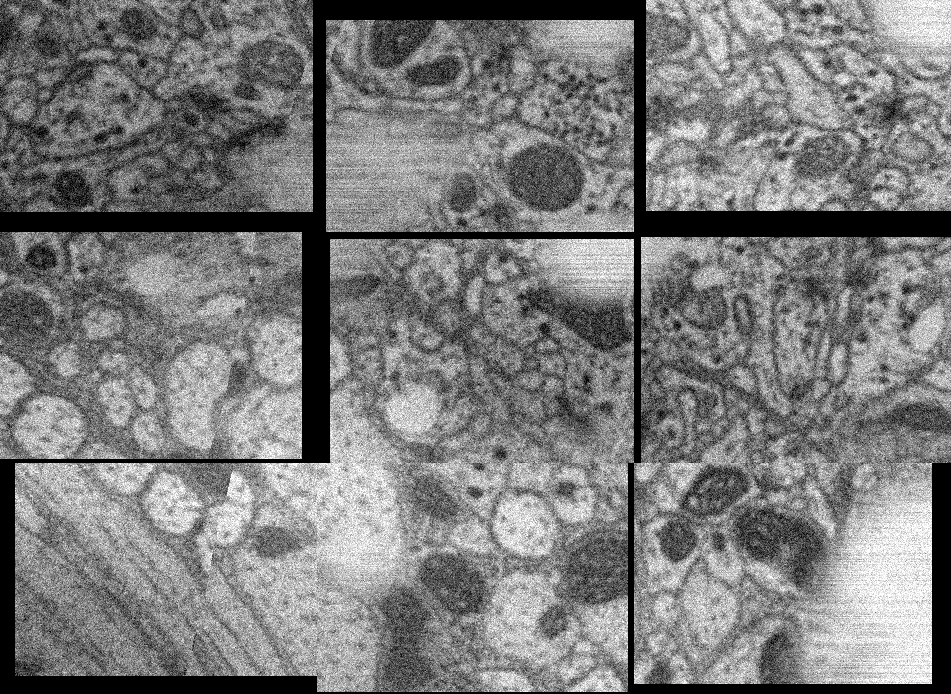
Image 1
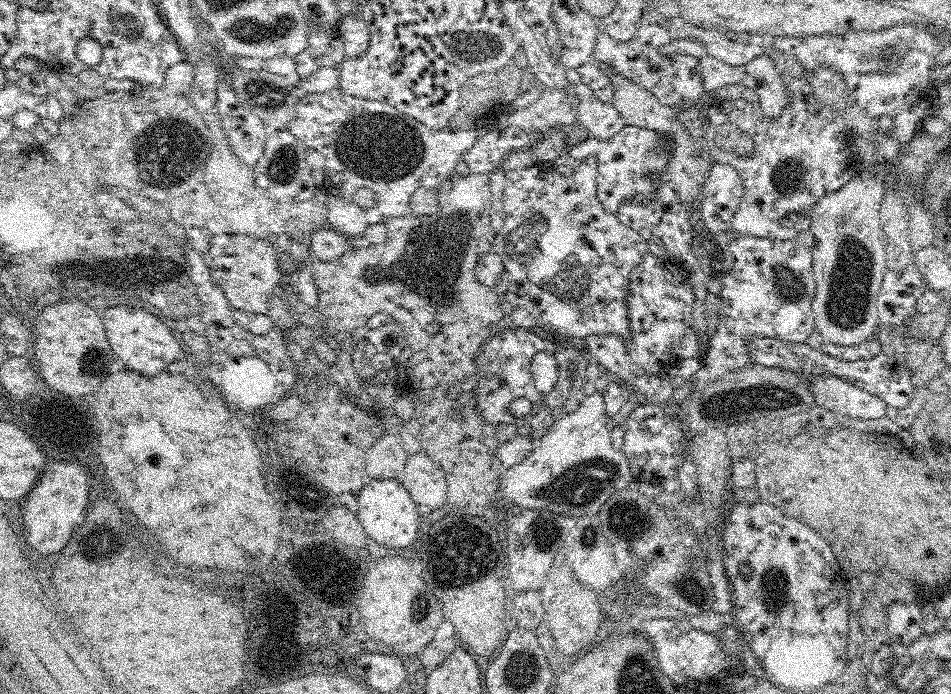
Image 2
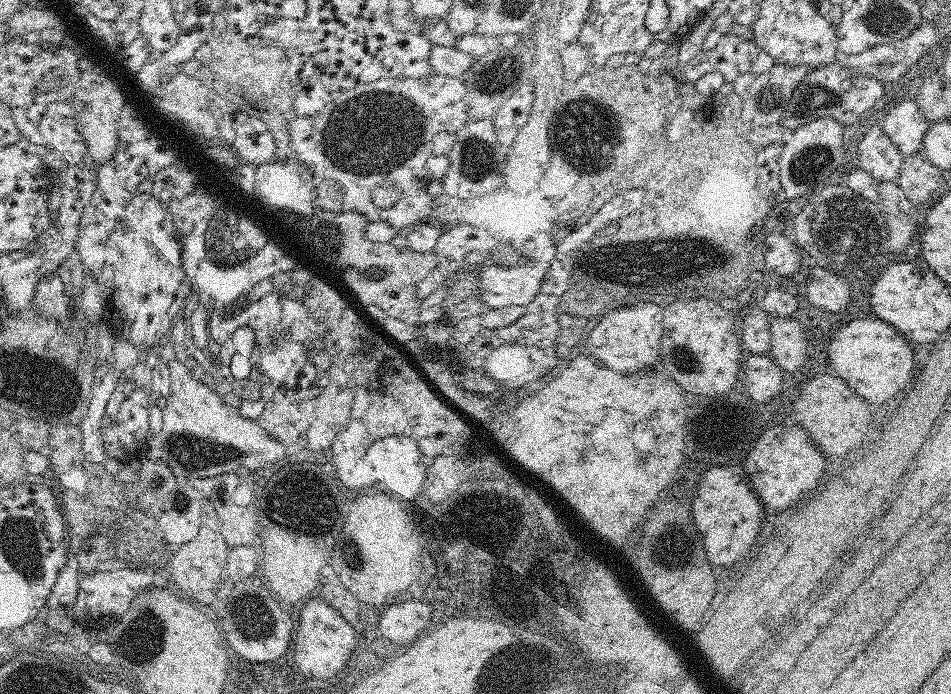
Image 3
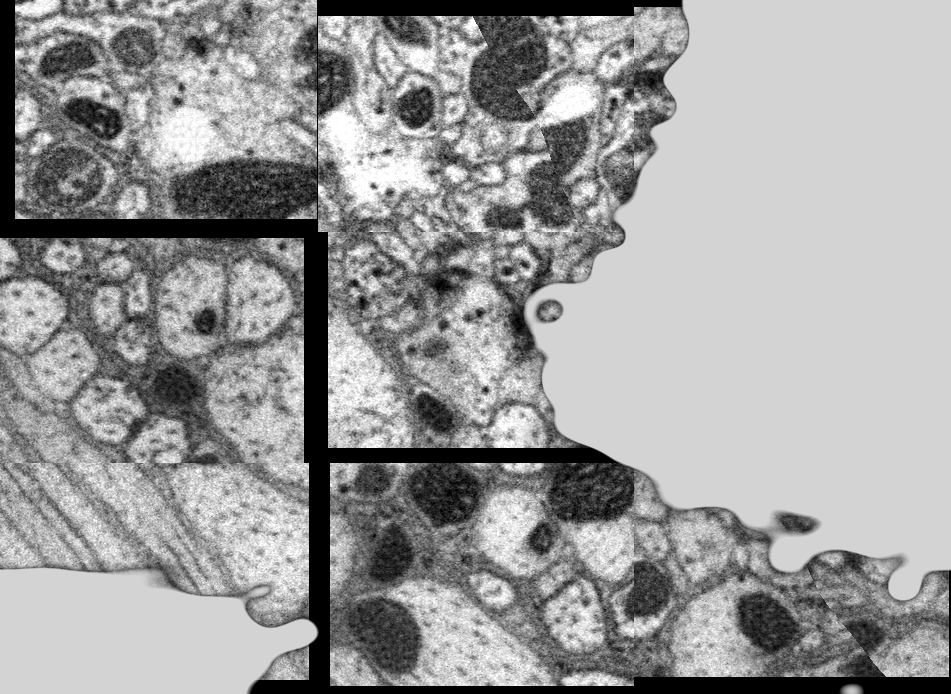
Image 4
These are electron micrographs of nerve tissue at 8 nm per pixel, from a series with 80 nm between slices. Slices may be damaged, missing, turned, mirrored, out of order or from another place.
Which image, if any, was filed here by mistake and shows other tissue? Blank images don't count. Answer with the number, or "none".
none

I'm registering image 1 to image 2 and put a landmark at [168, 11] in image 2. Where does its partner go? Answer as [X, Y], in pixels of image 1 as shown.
[342, 62]

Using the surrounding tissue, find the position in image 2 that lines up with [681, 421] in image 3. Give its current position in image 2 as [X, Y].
[98, 427]

